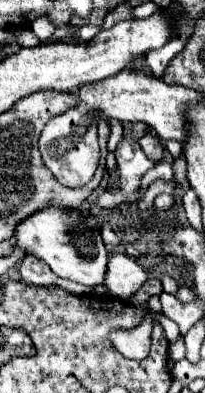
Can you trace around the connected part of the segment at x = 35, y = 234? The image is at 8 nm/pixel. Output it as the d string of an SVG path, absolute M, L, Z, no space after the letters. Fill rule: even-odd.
M46 208L26 218L16 226L16 244L24 248L28 254L44 260L50 270L66 280L84 284L88 288L104 284L108 252L104 248L98 222L92 216L86 216L78 210L66 212L60 208Z

